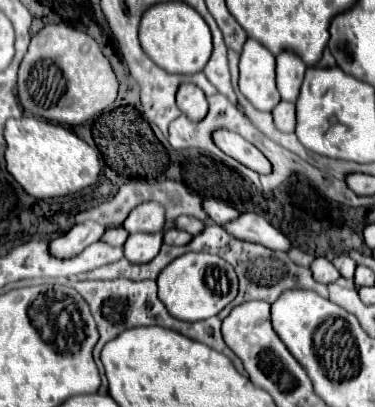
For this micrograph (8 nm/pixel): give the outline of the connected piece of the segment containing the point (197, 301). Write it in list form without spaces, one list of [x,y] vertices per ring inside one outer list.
[[[189,252],[159,272],[157,288],[159,300],[165,304],[171,316],[187,322],[197,322],[217,316],[237,296],[237,276],[231,264],[227,264],[223,258],[203,252]]]

